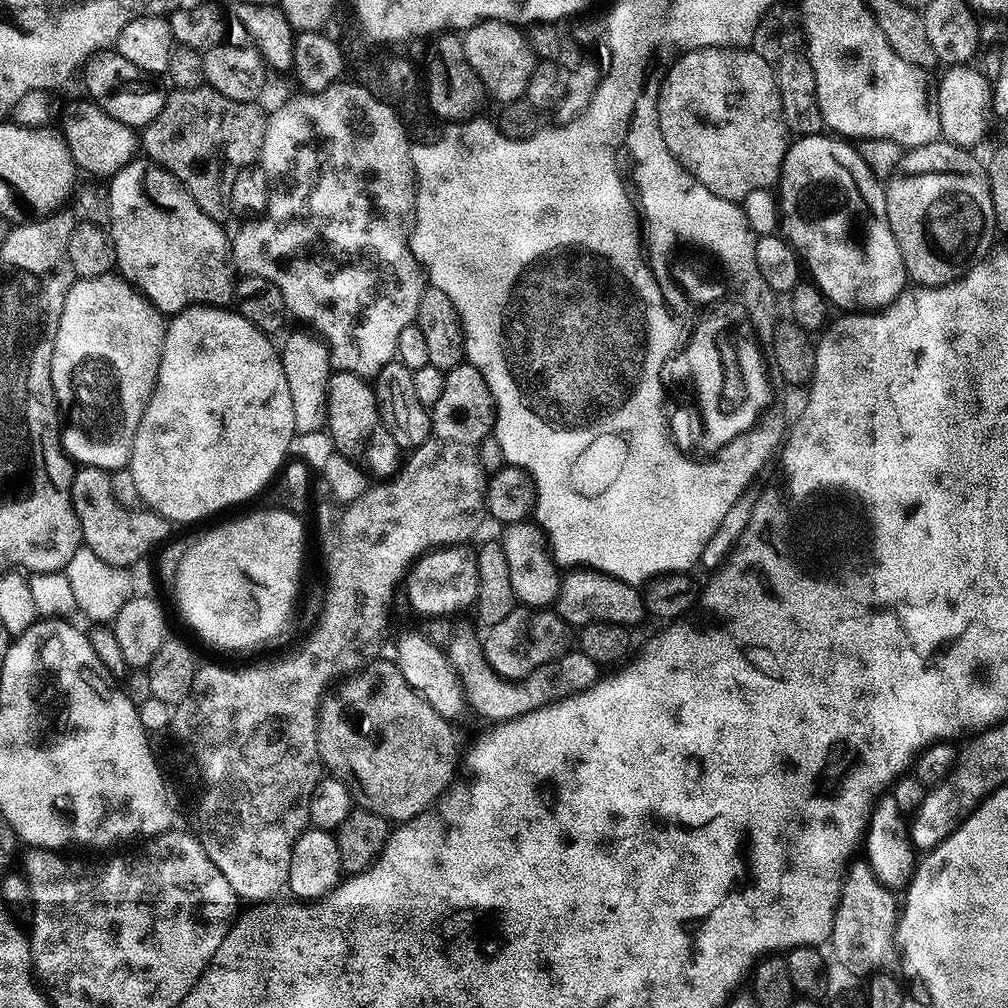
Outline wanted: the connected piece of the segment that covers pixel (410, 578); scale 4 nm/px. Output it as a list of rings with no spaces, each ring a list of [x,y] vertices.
[[[445,546],[439,550],[428,552],[420,557],[412,566],[406,577],[406,588],[408,584],[408,600],[412,603],[412,608],[416,612],[422,612],[425,617],[442,616],[451,617],[451,612],[458,612],[462,608],[471,609],[476,602],[478,594],[478,566],[475,555],[471,551],[467,552],[464,546]]]

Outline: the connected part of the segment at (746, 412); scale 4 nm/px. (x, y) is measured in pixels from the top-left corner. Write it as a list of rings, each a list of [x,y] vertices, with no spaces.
[[[741,319],[735,321],[736,325],[738,325],[738,354],[740,354],[740,362],[742,362],[744,378],[746,378],[748,384],[756,384],[756,386],[750,386],[750,388],[748,388],[752,398],[724,398],[724,400],[726,400],[724,404],[718,404],[718,400],[716,400],[716,404],[714,404],[714,396],[712,396],[712,404],[710,404],[710,408],[706,408],[706,394],[692,390],[692,392],[696,394],[696,398],[698,398],[698,406],[700,406],[700,410],[704,408],[704,410],[702,410],[702,412],[704,412],[704,418],[708,420],[708,424],[710,424],[710,428],[712,428],[712,430],[702,430],[704,436],[706,436],[706,446],[708,446],[708,450],[722,450],[722,452],[724,452],[729,444],[735,444],[736,440],[740,440],[740,437],[745,436],[747,431],[754,428],[756,422],[762,420],[764,417],[762,410],[770,410],[767,406],[762,406],[762,402],[774,402],[774,389],[769,380],[770,372],[768,368],[764,369],[764,360],[760,357],[761,345],[758,343],[758,340],[750,340],[750,329],[752,328],[744,328],[744,325],[746,325],[747,322],[747,320]]]

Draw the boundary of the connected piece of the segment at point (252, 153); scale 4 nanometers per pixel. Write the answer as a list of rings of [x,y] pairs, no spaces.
[[[207,86],[169,91],[162,114],[142,130],[143,155],[167,170],[210,218],[227,221],[227,216],[233,215],[230,190],[234,190],[238,170],[260,159],[266,112],[258,105],[226,98],[226,94]]]

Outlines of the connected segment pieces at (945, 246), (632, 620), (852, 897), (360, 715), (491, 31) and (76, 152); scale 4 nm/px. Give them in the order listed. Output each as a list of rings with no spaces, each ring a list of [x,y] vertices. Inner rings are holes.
[[[943,138],[926,146],[910,148],[884,184],[886,218],[890,222],[890,230],[894,230],[904,269],[908,271],[908,279],[913,285],[937,288],[954,282],[965,276],[979,260],[983,260],[997,243],[998,229],[988,169],[972,155],[969,149],[950,144]]]
[[[583,566],[573,567],[561,575],[554,611],[569,626],[583,626],[600,621],[633,626],[632,624],[638,623],[646,616],[643,595],[633,585],[598,572],[595,568]]]
[[[867,862],[849,863],[847,872],[844,873],[844,885],[840,891],[840,901],[834,914],[830,945],[836,960],[848,972],[868,972],[872,974],[881,967],[880,964],[888,956],[888,951],[893,951],[896,939],[896,925],[898,923],[898,900],[894,897],[893,889],[882,886],[878,878],[870,870]]]
[[[391,659],[368,664],[361,672],[338,684],[335,685],[336,693],[334,688],[331,694],[325,695],[320,715],[316,717],[316,741],[321,765],[347,786],[359,807],[389,822],[413,820],[444,795],[457,775],[458,752],[456,756],[453,725],[410,686],[400,667]]]
[[[480,20],[473,28],[467,29],[463,33],[462,43],[466,62],[478,74],[480,81],[484,83],[484,91],[489,97],[500,100],[501,105],[511,104],[513,100],[519,100],[527,93],[530,74],[534,74],[538,57],[532,52],[531,46],[528,45],[527,35],[517,25],[508,24],[505,20]]]
[[[83,103],[69,106],[68,113],[64,116],[62,135],[68,144],[72,161],[81,173],[89,172],[92,175],[89,177],[92,178],[111,178],[118,170],[137,159],[137,133],[130,126],[118,122],[118,118],[110,118],[110,114],[103,112],[97,104]]]

